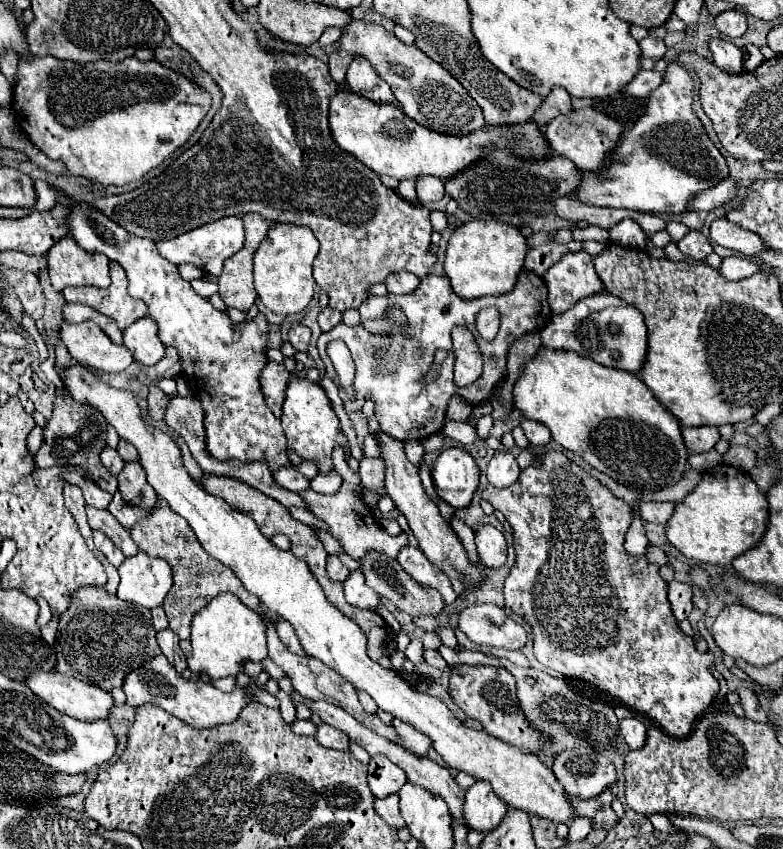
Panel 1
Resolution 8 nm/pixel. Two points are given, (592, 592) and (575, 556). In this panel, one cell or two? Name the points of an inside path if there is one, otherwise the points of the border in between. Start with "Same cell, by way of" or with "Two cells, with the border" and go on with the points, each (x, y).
Same cell, by way of (595, 591)

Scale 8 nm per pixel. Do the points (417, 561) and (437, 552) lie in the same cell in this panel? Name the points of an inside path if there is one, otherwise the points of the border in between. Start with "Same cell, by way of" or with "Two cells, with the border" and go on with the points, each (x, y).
Two cells, with the border (419, 548), (425, 553), (425, 556), (427, 556), (427, 558), (433, 564), (435, 564), (435, 566), (438, 566), (449, 577), (453, 590), (458, 595)

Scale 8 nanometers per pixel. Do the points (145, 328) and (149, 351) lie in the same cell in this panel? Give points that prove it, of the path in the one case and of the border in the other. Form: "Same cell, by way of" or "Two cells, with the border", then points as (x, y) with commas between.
Same cell, by way of (141, 340)

